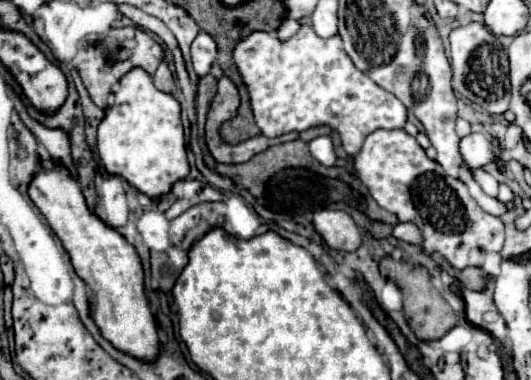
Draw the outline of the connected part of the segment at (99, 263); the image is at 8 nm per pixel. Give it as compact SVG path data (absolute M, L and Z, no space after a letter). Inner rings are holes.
M53 161L51 169L41 165L33 173L27 193L61 239L77 275L91 289L91 317L103 337L117 345L117 349L133 353L133 357L149 357L157 349L157 325L143 293L143 267L135 247L89 211L77 179L63 163Z

